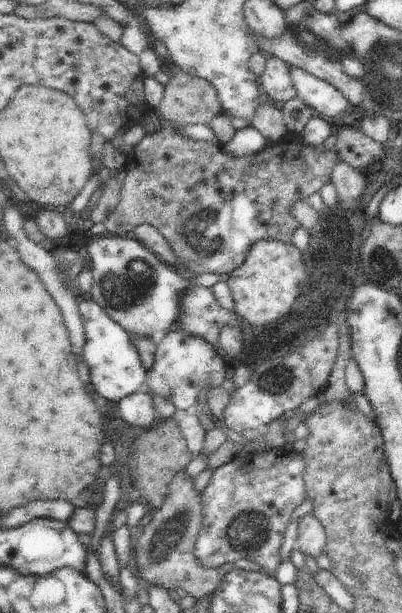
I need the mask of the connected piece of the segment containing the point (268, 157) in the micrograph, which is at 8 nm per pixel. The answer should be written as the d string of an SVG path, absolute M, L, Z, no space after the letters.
M161 128L152 135L145 134L142 140L134 146L132 152L120 163L120 167L126 172L126 177L121 182L120 202L118 202L114 211L103 221L105 230L107 234L110 235L129 236L138 225L142 223L151 224L164 235L164 238L173 248L175 252L174 258L178 260L177 265L182 266L182 268L188 270L188 272L194 272L196 276L200 276L205 272L213 272L225 279L244 262L248 252L250 252L250 248L252 248L255 242L262 239L274 239L285 243L291 242L294 230L300 227L299 222L291 215L291 206L296 201L308 200L310 194L318 192L322 186L330 182L332 169L338 161L342 161L336 151L330 150L330 152L323 153L319 151L319 147L320 146L304 145L301 140L296 137L296 134L288 132L278 144L271 146L267 144L265 150L260 153L235 159L230 154L224 152L222 146L219 147L214 143L188 138L186 135L180 134L175 128Z

